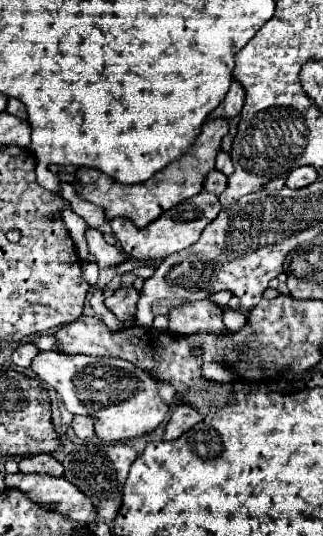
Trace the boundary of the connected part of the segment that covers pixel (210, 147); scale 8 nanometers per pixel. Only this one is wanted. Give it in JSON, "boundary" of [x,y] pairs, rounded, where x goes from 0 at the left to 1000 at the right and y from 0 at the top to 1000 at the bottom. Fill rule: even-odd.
{"boundary":[[[703,222],[635,226],[628,237],[622,237],[616,256],[591,271],[591,278],[579,285],[567,285],[560,297],[523,304],[511,315],[480,323],[449,341],[381,345],[381,341],[362,341],[356,334],[344,334],[337,326],[300,319],[300,315],[245,312],[232,319],[226,349],[232,349],[232,356],[238,356],[238,364],[251,371],[307,382],[325,394],[325,409],[331,412],[344,412],[356,405],[387,405],[387,409],[412,412],[418,424],[443,427],[455,416],[474,416],[474,409],[498,405],[511,394],[523,394],[548,379],[560,379],[560,375],[573,375],[573,371],[585,371],[585,368],[598,368],[598,364],[628,356],[628,334],[666,312],[666,293],[672,293],[672,285],[684,278],[684,256],[709,241],[703,229],[709,229]]]}

